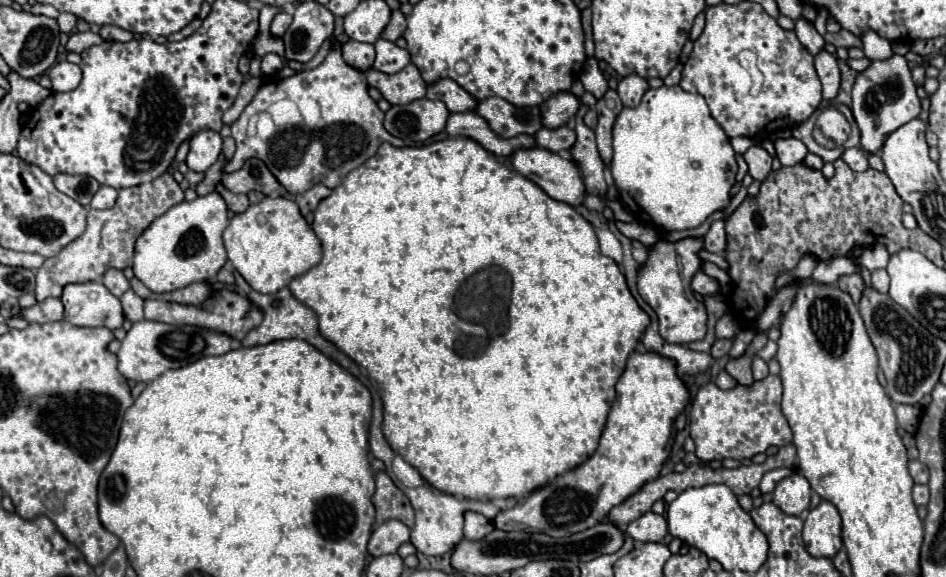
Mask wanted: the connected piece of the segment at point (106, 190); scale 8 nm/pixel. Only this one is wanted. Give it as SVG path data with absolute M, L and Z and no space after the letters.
M101 186L99 192L93 196L91 200L91 208L97 208L97 210L105 210L105 208L113 208L117 200L117 190L111 188L111 186Z

